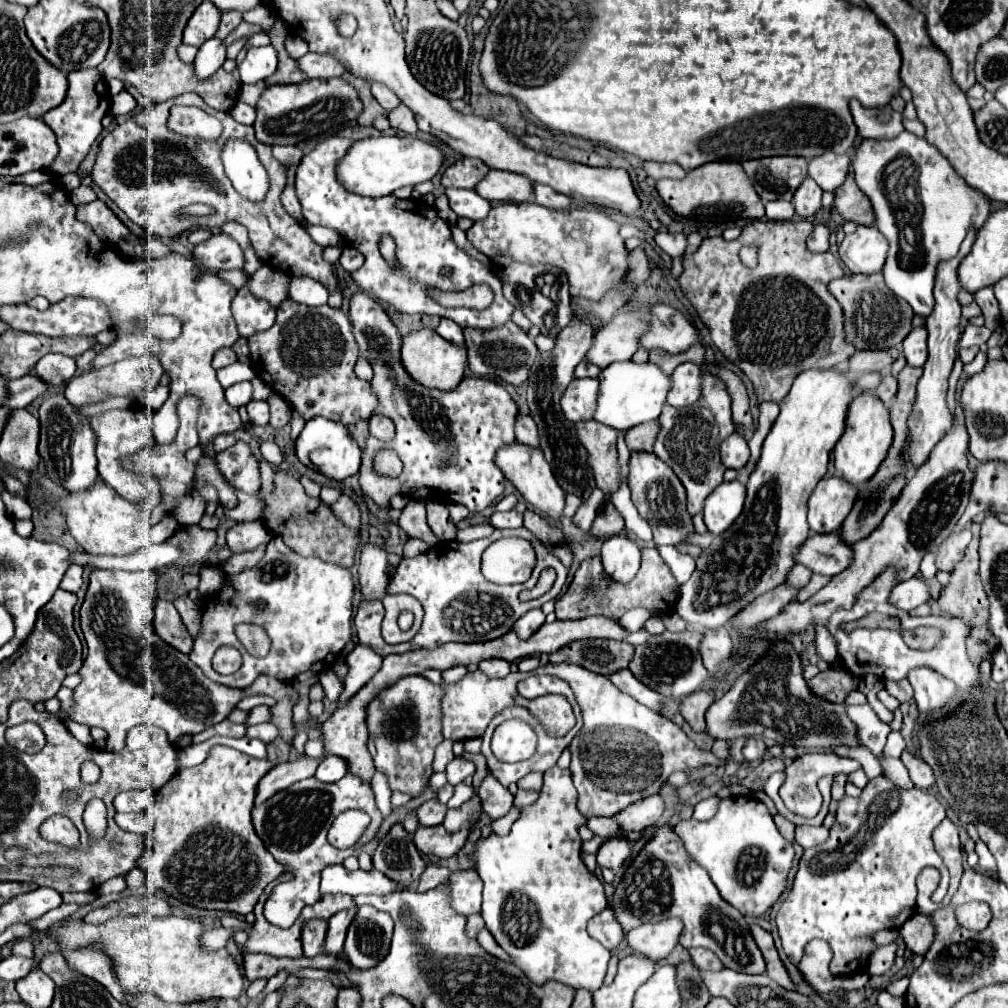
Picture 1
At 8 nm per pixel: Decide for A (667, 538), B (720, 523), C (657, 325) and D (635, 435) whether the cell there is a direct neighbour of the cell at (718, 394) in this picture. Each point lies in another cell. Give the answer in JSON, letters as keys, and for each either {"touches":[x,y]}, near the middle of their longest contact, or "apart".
{"A":{"touches":[678,478]},"B":{"touches":[710,494]},"C":"apart","D":{"touches":[656,435]}}

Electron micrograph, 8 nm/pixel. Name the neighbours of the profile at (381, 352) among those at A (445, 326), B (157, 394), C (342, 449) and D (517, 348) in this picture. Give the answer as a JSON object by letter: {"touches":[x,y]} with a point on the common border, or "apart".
{"A":"apart","B":"apart","C":{"touches":[361,460]},"D":{"touches":[487,377]}}

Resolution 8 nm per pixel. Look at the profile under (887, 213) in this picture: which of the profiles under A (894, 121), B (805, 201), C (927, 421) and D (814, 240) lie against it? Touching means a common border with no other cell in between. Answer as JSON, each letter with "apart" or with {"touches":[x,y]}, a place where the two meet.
{"A":{"touches":[881,138]},"B":"apart","C":{"touches":[946,259]},"D":"apart"}

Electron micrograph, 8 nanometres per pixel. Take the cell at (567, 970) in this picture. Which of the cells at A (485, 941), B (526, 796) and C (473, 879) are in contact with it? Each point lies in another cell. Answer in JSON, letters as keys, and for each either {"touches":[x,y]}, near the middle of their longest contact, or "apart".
{"A":{"touches":[498,943]},"B":{"touches":[533,802]},"C":{"touches":[477,874]}}

